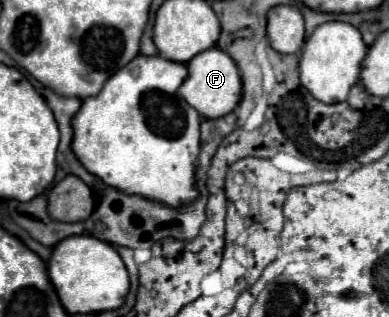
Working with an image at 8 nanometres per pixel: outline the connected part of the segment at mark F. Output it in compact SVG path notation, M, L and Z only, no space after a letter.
M212 46L212 48L204 50L204 54L196 54L196 58L192 58L192 62L188 62L186 66L188 66L188 78L180 86L178 94L192 108L196 108L200 116L222 118L236 108L236 104L240 102L240 96L242 96L242 82L240 82L240 74L238 74L234 60L224 50Z

